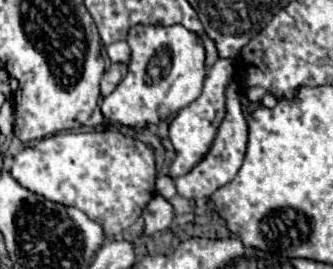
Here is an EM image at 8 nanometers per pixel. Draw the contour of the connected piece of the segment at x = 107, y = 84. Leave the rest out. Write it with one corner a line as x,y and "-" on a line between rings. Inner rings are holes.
111,63
101,81
101,95
109,95
119,85
119,81
125,77
125,73
127,73
125,63

